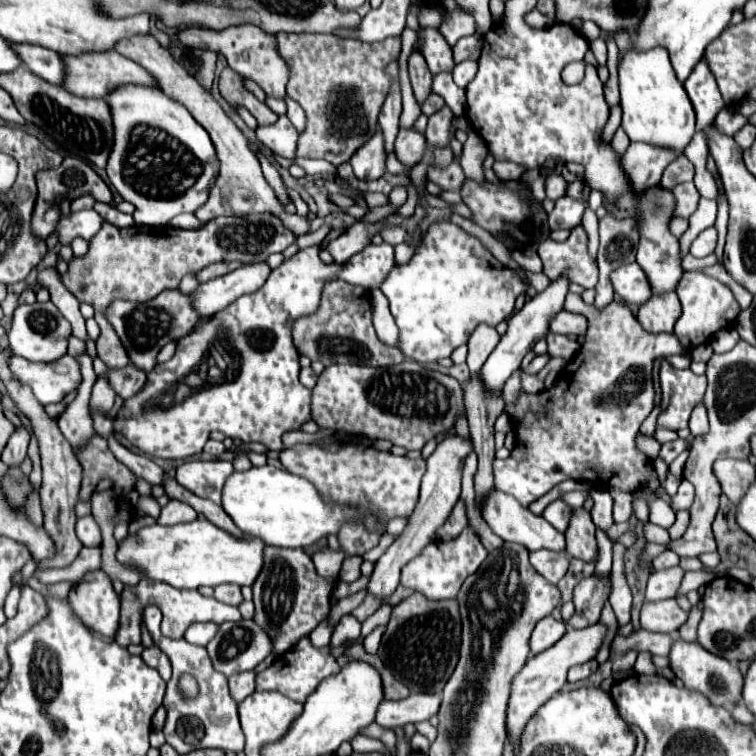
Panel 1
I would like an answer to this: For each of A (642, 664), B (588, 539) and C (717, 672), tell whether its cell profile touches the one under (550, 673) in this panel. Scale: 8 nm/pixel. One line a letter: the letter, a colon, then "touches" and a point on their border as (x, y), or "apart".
A: apart
B: apart
C: apart

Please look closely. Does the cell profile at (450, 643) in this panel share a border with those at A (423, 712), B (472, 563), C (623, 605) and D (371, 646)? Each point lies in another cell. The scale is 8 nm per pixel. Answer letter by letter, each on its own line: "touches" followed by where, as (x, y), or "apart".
A: touches (426, 693)
B: touches (432, 599)
C: apart
D: touches (380, 639)

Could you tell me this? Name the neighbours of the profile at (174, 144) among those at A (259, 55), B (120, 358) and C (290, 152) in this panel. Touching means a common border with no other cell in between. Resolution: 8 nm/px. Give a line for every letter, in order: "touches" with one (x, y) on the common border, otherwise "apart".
A: apart
B: touches (152, 226)
C: apart

